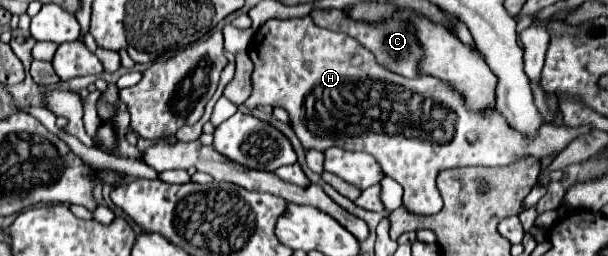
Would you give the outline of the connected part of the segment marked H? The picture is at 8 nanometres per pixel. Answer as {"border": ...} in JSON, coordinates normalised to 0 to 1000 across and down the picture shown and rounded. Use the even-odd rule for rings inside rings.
{"border":[[[510,63],[477,70],[477,78],[441,78],[418,133],[408,219],[418,242],[414,281],[414,367],[401,398],[405,422],[421,414],[461,414],[474,438],[477,484],[503,586],[533,586],[543,570],[559,570],[566,586],[592,586],[612,602],[635,688],[648,695],[664,734],[661,797],[681,836],[717,836],[727,813],[727,773],[717,734],[717,688],[724,664],[750,648],[829,648],[845,633],[862,602],[882,617],[914,602],[931,578],[941,539],[972,512],[967,488],[949,500],[895,484],[882,539],[862,547],[855,523],[842,516],[829,461],[813,430],[773,438],[766,422],[766,383],[757,375],[747,336],[720,305],[664,305],[625,266],[612,211],[572,133],[556,133],[546,117],[523,109]]]}

